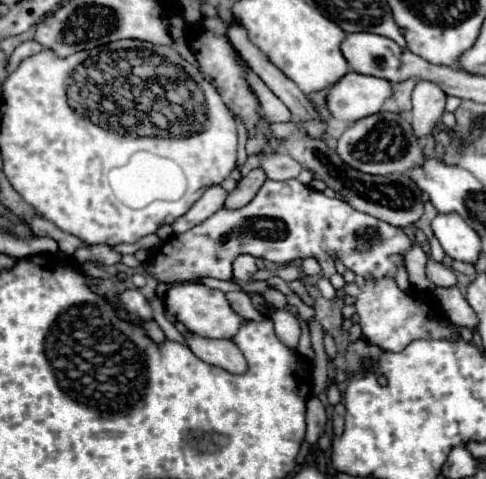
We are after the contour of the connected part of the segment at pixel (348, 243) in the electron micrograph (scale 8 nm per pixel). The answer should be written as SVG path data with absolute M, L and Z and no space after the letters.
M266 180L254 200L244 208L222 208L192 230L166 240L146 272L166 284L198 276L230 280L230 264L234 256L250 254L276 264L308 258L340 260L356 276L362 276L364 280L380 280L384 276L396 278L398 266L392 260L392 254L406 256L412 246L412 238L402 228L358 212L340 198L326 198L322 192L304 186L298 180Z

